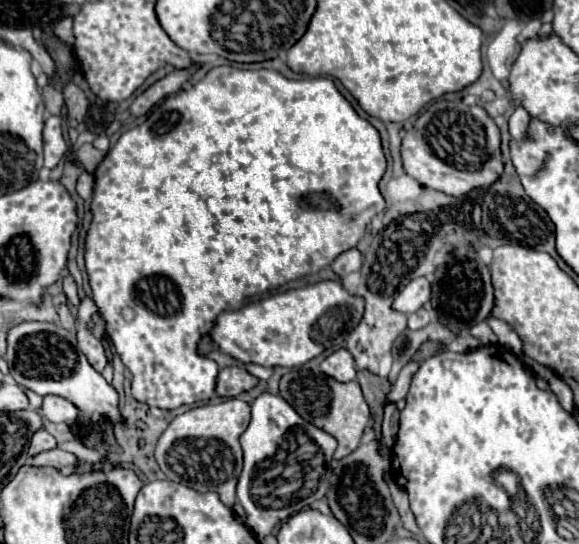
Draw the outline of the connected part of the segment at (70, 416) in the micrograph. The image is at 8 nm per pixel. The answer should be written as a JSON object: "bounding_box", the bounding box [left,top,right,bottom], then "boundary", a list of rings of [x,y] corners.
{"bounding_box":[39,395,79,423],"boundary":[[[45,395],[39,413],[43,419],[53,423],[75,423],[79,417],[77,407],[71,401],[57,395]]]}

